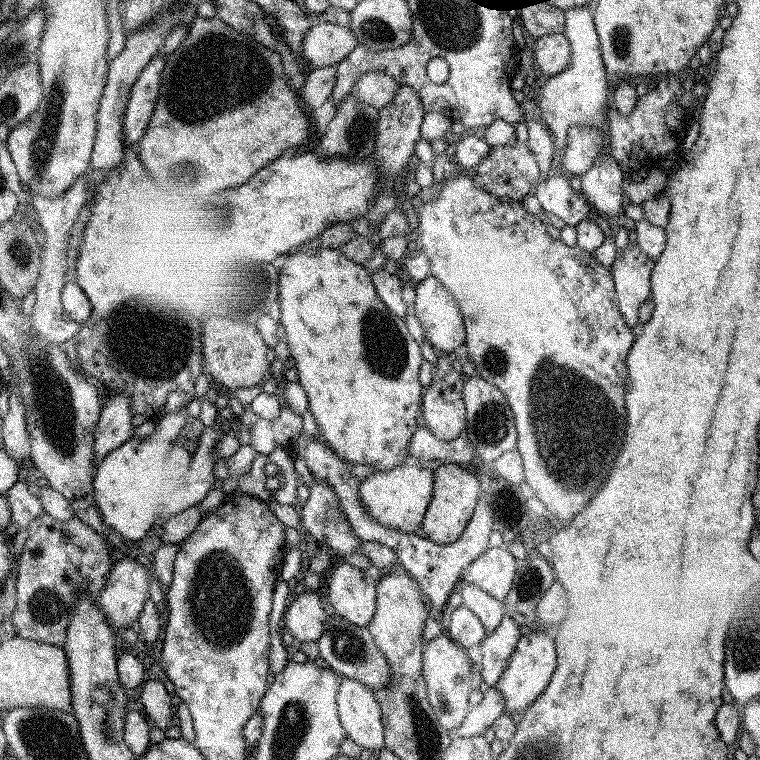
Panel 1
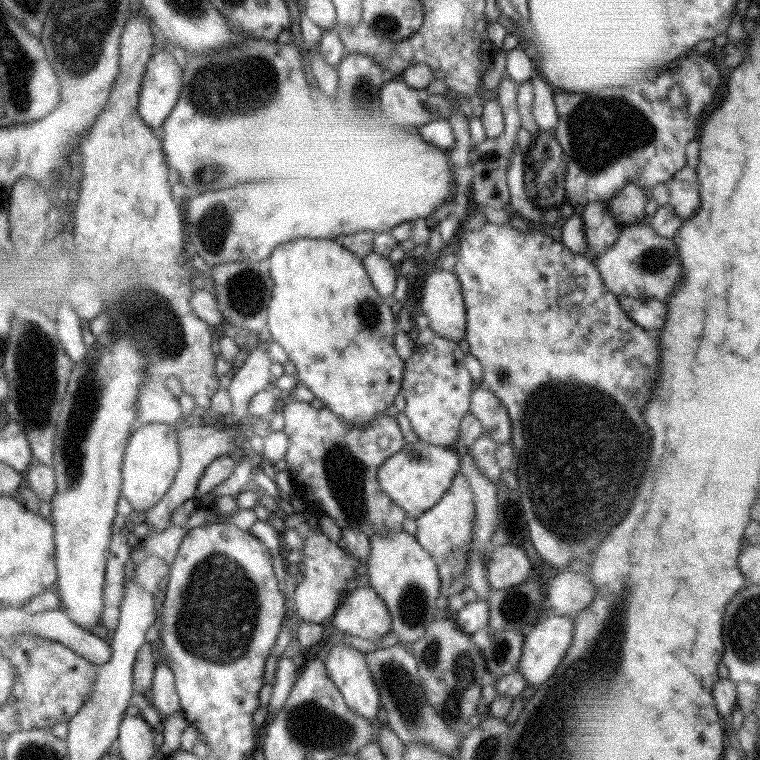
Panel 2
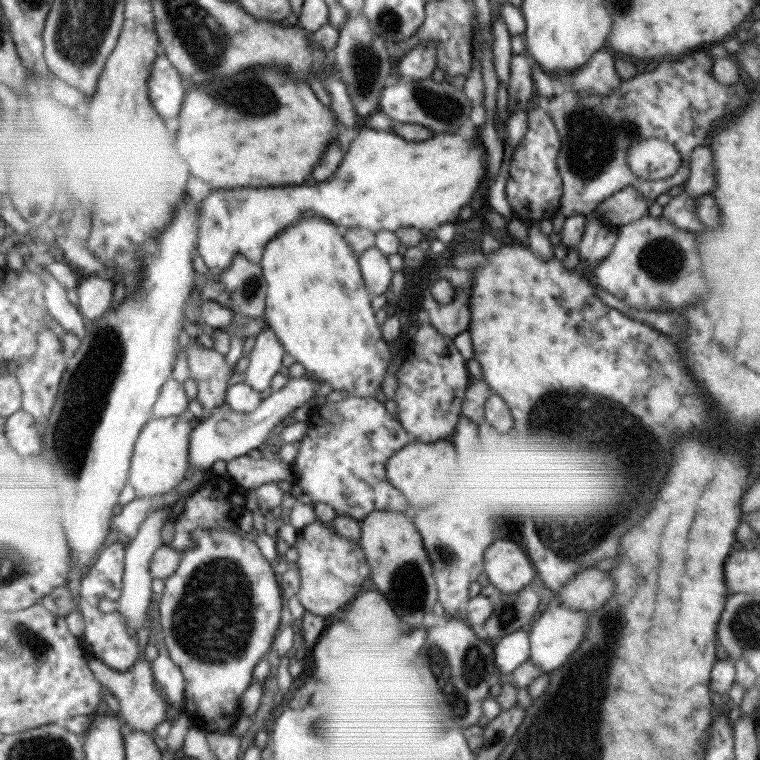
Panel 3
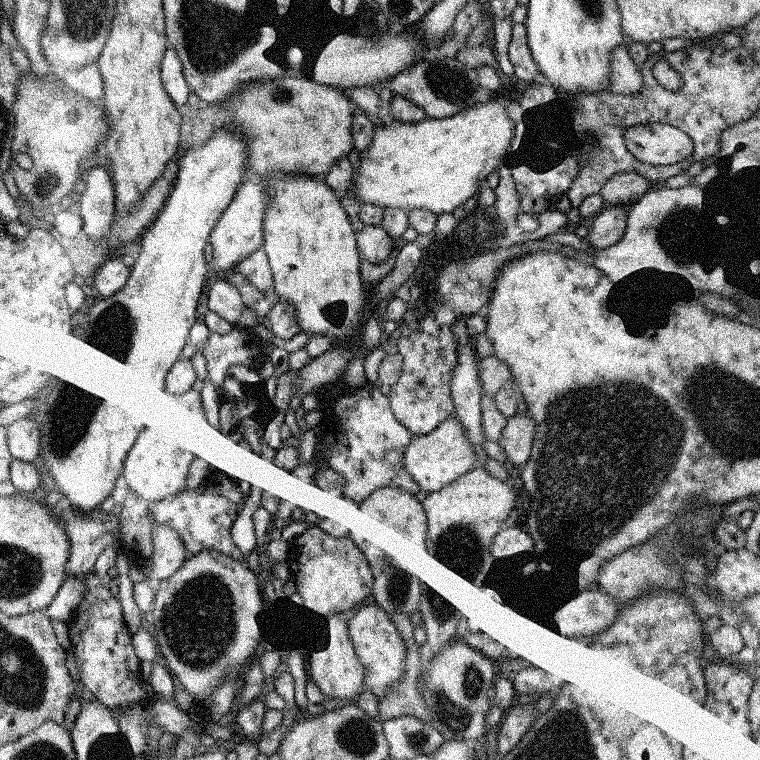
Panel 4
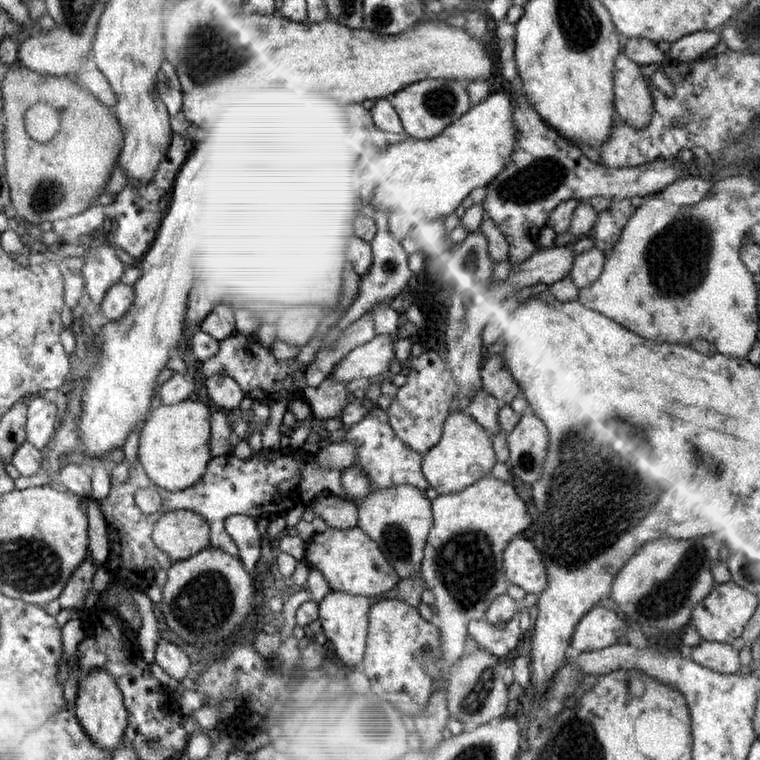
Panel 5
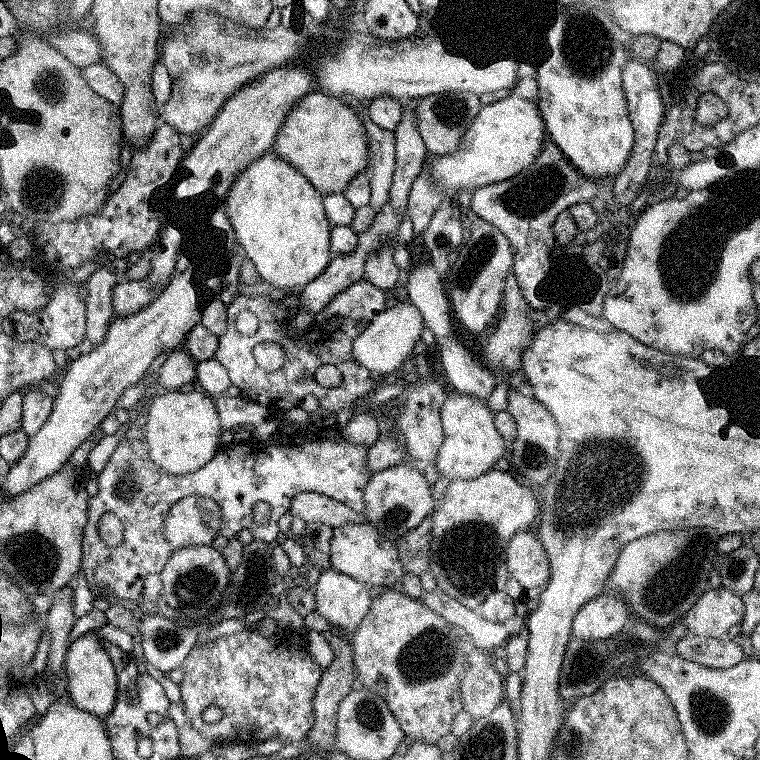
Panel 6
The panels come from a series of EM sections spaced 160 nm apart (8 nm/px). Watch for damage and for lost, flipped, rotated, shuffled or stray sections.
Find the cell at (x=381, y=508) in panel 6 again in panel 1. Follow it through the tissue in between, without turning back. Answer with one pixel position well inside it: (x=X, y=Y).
(x=413, y=733)

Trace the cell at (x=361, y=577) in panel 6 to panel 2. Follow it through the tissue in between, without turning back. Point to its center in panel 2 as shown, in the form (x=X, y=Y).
(x=328, y=569)

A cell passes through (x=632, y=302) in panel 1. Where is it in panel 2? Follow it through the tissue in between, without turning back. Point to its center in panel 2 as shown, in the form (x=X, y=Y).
(x=643, y=265)

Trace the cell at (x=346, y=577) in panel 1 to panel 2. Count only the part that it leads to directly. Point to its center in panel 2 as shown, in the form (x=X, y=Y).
(x=364, y=614)

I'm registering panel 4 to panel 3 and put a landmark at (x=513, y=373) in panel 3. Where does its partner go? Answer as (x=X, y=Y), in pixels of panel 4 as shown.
(x=522, y=357)

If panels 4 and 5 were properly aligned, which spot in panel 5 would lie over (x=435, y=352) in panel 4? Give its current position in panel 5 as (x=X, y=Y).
(x=433, y=366)

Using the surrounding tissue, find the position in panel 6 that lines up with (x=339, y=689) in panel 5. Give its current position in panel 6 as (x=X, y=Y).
(x=335, y=685)

